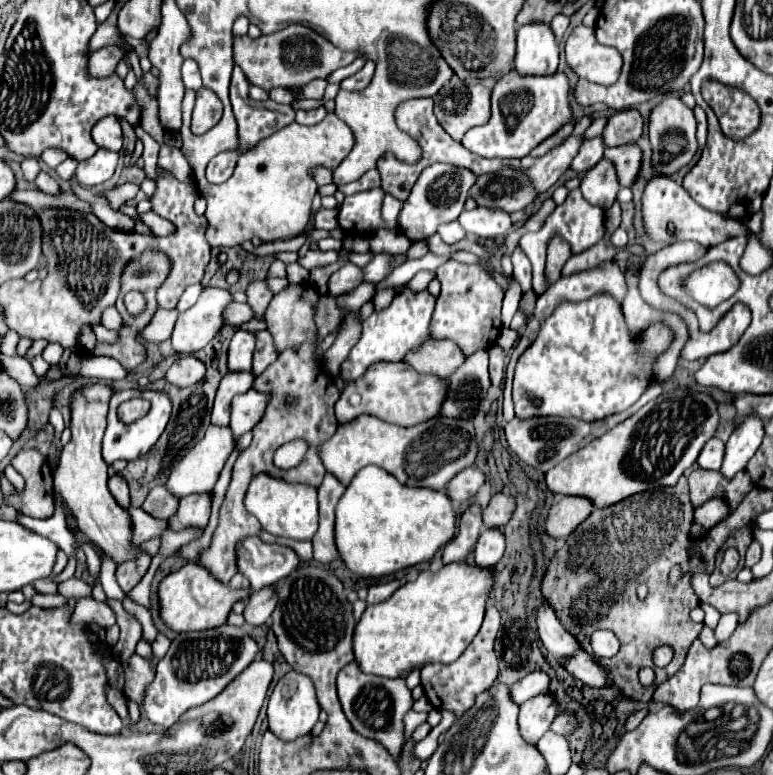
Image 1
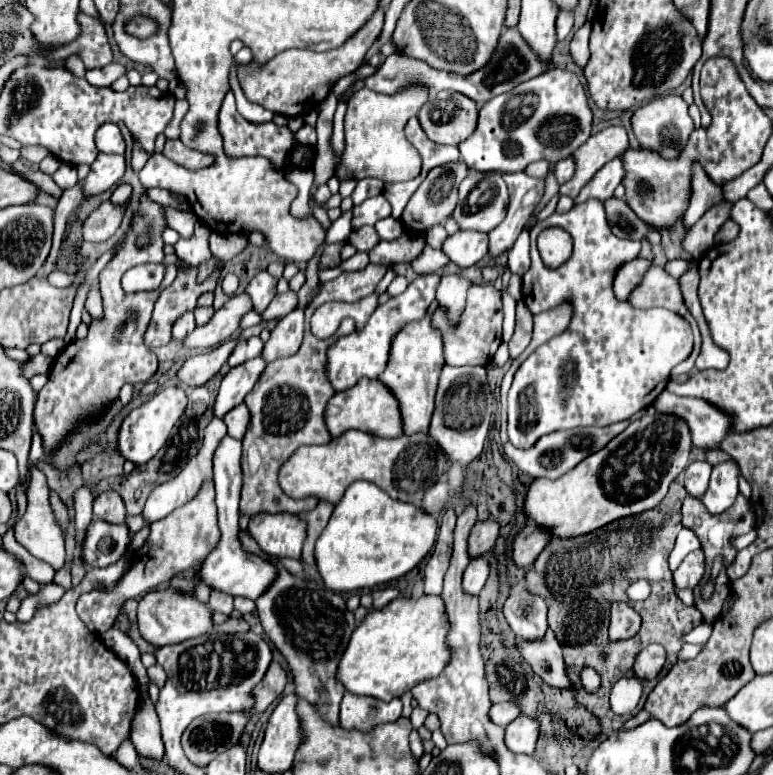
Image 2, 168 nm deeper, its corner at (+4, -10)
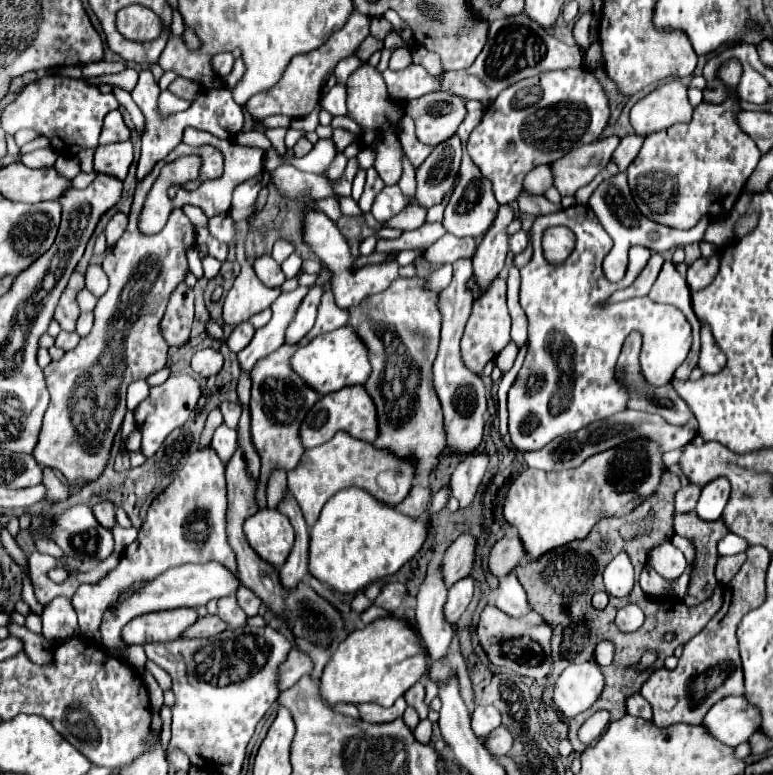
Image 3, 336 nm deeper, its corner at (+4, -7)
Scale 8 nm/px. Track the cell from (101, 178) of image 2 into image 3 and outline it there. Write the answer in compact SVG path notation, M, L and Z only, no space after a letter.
M132 143L100 145L94 153L94 173L104 173L116 179L124 179L132 165Z

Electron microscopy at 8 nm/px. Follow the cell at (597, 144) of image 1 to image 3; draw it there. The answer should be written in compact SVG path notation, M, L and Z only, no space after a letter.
M550 165L534 167L524 179L524 189L530 193L546 193L550 187L554 187L554 173Z

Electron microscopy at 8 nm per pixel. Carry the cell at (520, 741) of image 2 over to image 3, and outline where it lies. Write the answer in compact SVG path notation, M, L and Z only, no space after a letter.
M496 727L488 737L486 737L486 747L494 755L506 755L514 745L514 735L504 727Z

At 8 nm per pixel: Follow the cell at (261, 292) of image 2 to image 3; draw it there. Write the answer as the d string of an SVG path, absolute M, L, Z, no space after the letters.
M270 255L258 257L258 259L254 261L254 271L256 271L258 279L260 279L266 287L274 287L274 289L276 289L276 287L280 287L280 285L286 281L280 265L278 265Z

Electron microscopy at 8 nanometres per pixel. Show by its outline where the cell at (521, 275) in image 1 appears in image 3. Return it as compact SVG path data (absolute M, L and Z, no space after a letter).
M518 231L518 233L514 233L514 235L510 237L510 251L512 251L514 255L522 253L526 247L528 247L528 233L526 233L526 231Z

